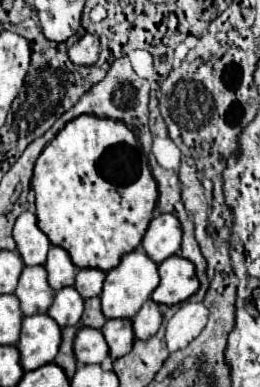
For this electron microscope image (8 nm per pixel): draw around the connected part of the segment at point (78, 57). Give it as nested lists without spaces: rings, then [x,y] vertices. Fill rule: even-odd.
[[[85,34],[79,42],[69,48],[69,58],[73,64],[91,66],[99,56],[99,38],[95,34]]]

